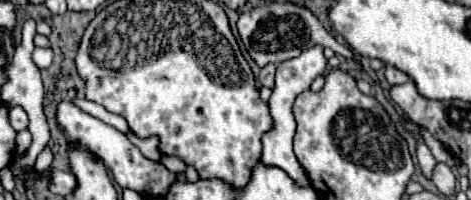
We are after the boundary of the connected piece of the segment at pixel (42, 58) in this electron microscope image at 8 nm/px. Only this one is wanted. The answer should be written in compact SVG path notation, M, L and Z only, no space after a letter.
M37 47L37 49L33 51L31 59L33 59L33 63L35 63L39 69L47 69L47 67L51 65L51 61L53 61L53 51L51 51L49 47Z

